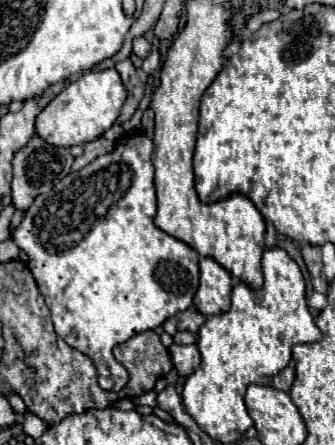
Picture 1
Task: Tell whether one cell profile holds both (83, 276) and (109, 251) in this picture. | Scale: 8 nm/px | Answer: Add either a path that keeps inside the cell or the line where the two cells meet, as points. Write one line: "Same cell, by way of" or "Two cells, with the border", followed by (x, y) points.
Same cell, by way of (97, 263)

